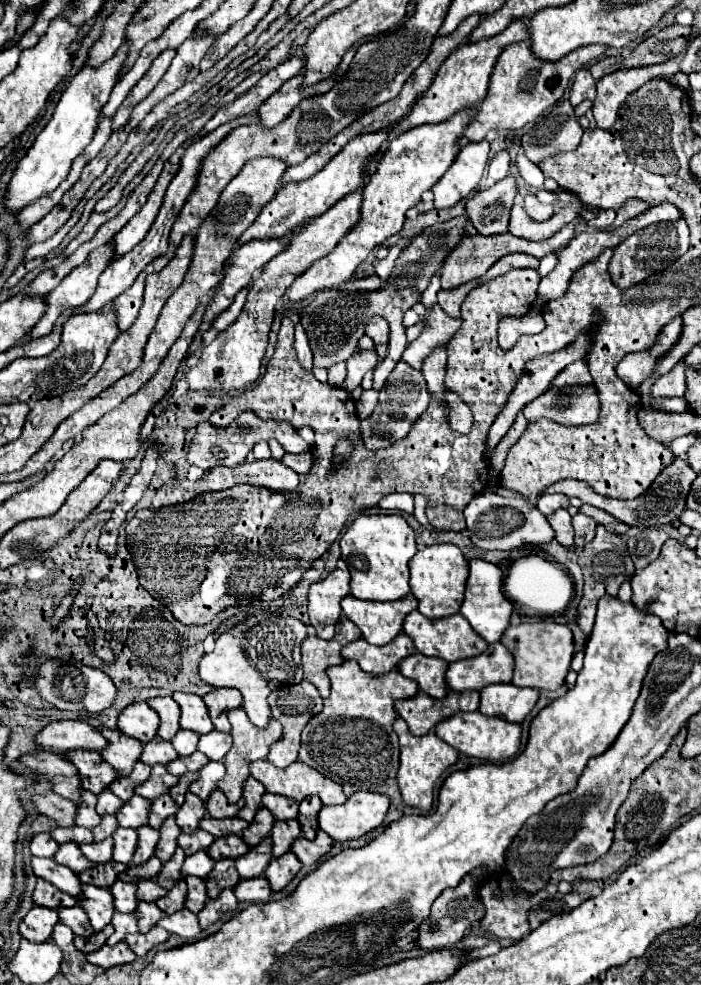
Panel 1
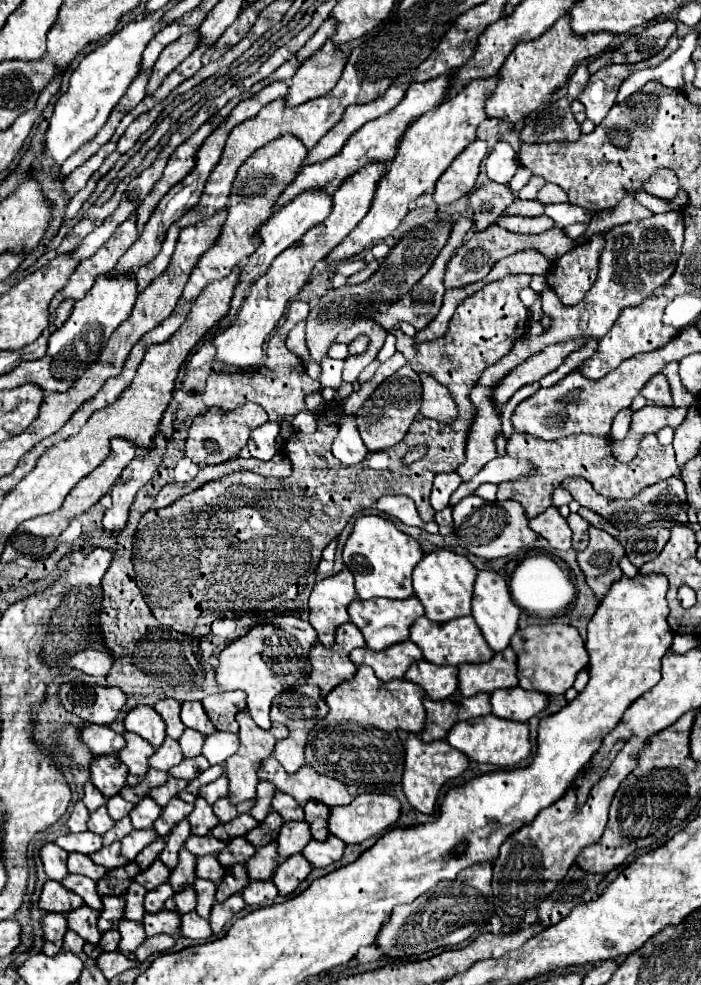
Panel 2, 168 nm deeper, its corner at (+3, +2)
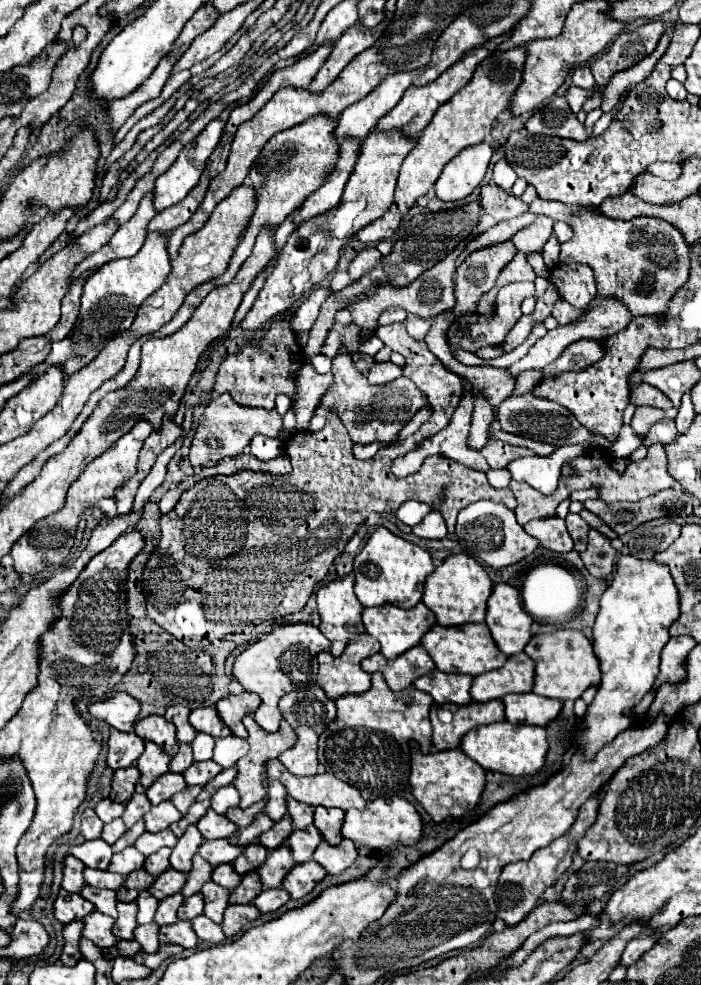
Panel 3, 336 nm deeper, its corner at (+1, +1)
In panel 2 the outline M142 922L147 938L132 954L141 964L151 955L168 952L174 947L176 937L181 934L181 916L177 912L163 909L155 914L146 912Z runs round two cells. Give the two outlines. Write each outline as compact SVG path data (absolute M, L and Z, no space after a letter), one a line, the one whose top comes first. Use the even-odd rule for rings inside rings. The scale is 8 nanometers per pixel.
M163 909L155 914L146 912L142 922L147 937L161 934L177 937L181 934L181 916L168 909Z
M161 934L154 935L154 937L147 937L143 945L133 952L132 957L142 964L148 957L155 953L162 954L168 952L169 949L174 947L175 943L176 937L171 935Z

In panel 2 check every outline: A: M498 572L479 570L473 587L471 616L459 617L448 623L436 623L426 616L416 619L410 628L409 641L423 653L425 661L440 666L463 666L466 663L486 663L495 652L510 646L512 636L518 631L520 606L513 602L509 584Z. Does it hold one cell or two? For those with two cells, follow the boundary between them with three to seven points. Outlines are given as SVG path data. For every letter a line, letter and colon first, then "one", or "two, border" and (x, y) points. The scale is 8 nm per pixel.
A: two, border (471, 616), (480, 629), (484, 640), (495, 651)

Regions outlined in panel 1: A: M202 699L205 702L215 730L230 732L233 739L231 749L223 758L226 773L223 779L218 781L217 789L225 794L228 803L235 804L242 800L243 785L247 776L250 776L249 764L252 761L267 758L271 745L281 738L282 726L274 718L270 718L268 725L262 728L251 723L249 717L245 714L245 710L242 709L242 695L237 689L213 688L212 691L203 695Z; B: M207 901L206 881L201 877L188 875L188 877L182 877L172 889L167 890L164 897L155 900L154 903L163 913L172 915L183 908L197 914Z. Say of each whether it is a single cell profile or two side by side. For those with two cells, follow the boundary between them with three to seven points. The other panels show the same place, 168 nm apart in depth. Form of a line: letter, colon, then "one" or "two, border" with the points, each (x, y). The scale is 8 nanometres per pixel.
A: two, border (241, 707), (237, 706), (227, 714), (230, 731)
B: two, border (183, 877), (186, 885), (185, 899), (183, 901), (184, 907)

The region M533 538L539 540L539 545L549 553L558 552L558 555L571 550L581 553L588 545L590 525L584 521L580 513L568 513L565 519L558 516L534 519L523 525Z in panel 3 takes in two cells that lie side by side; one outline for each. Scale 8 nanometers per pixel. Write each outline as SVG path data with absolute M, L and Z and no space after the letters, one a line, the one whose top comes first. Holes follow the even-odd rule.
M568 513L565 516L565 524L574 541L573 550L578 553L584 552L588 545L590 525L581 518L580 513Z
M558 516L549 518L534 519L523 525L526 531L533 538L539 540L539 545L547 549L549 553L558 552L558 555L568 553L574 548L574 541L570 536L565 519Z

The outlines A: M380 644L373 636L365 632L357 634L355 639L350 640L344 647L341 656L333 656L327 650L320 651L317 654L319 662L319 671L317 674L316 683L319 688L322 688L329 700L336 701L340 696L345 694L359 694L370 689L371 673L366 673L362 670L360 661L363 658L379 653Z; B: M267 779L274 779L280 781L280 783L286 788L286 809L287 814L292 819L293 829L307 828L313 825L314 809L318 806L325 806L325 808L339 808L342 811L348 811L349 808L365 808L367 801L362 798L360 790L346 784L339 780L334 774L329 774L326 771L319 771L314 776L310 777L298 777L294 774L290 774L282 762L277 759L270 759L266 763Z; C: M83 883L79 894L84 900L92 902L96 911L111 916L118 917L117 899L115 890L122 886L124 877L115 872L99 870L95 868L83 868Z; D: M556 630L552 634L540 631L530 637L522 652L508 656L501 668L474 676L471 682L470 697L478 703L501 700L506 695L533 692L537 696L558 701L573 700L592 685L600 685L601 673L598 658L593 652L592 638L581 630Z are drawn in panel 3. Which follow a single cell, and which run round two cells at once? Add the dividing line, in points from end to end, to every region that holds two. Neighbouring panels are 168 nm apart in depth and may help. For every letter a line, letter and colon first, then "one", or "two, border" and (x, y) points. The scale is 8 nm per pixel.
A: one
B: two, border (287, 796), (289, 795), (298, 801), (314, 807)
C: two, border (85, 883), (100, 887), (114, 891)
D: two, border (523, 650), (534, 663), (532, 691)

